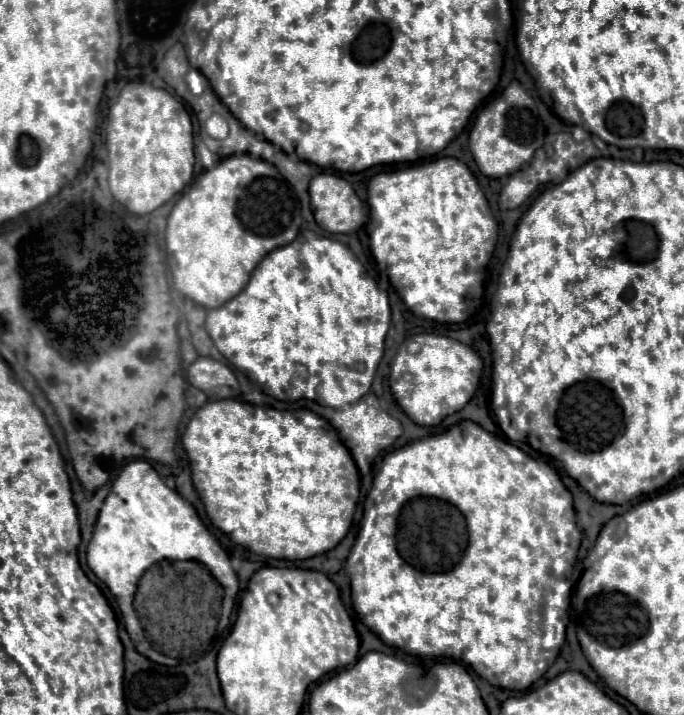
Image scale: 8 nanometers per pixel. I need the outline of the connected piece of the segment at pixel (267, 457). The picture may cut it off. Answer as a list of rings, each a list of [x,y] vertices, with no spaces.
[[[239,400],[208,401],[187,424],[183,446],[193,466],[193,484],[211,522],[235,544],[285,560],[305,560],[333,550],[347,534],[359,499],[359,472],[337,432],[314,412],[277,410]]]

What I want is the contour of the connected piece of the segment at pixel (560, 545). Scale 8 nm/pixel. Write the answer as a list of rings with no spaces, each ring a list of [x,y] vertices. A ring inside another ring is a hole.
[[[463,420],[439,436],[415,440],[403,446],[401,450],[395,450],[385,456],[383,466],[367,494],[363,520],[355,542],[357,544],[353,544],[351,554],[344,565],[345,574],[350,580],[353,608],[361,616],[365,626],[371,628],[387,646],[401,648],[413,656],[455,658],[465,666],[473,668],[489,684],[505,690],[527,690],[557,659],[566,640],[570,599],[579,576],[582,576],[584,566],[577,560],[581,532],[575,526],[573,496],[557,476],[555,468],[551,468],[547,462],[527,456],[517,446],[483,430],[479,424],[471,420]]]

